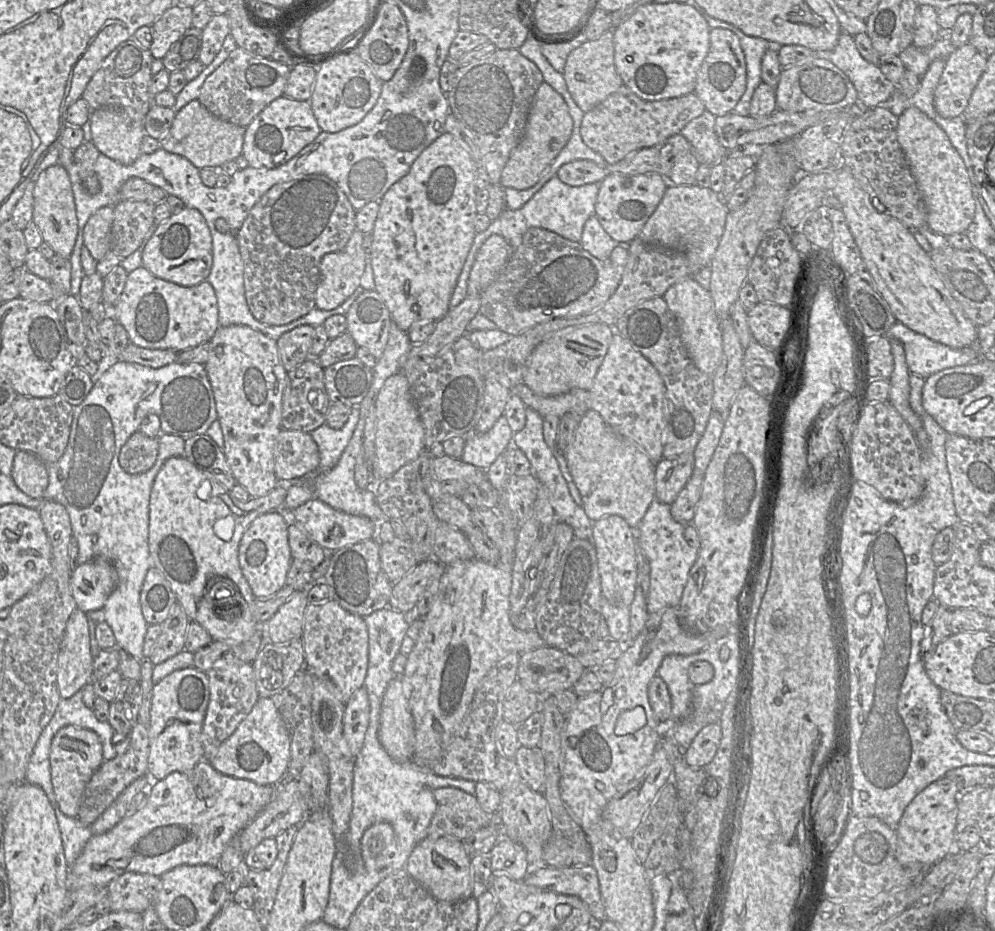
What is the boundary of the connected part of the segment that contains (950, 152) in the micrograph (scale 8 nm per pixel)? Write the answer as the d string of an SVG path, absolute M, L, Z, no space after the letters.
M916 107L898 117L897 140L927 209L927 226L943 236L965 234L976 210L964 161L943 129Z

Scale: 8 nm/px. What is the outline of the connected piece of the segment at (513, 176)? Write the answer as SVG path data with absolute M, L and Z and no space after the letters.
M543 81L530 104L523 135L502 170L500 186L516 190L534 186L567 143L572 128L573 121L563 98Z

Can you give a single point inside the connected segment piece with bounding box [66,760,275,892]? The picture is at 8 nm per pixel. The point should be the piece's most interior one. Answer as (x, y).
(188, 818)

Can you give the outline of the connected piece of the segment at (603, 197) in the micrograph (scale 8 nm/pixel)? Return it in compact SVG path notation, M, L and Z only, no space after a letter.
M607 172L599 183L594 214L612 239L629 243L638 237L640 230L662 199L668 184L666 178L655 172L638 175Z

